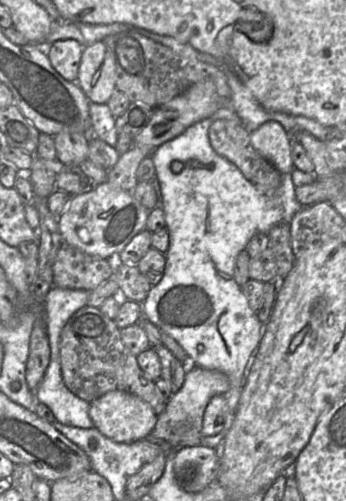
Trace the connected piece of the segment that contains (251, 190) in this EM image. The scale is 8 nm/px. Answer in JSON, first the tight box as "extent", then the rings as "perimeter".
{"extent":[142,103,316,440],"perimeter":[[[224,103],[212,116],[191,125],[180,135],[160,145],[151,155],[156,170],[156,180],[162,193],[162,209],[170,243],[166,252],[164,275],[159,283],[152,286],[142,303],[143,317],[161,332],[174,338],[189,356],[184,384],[168,399],[165,410],[158,415],[157,423],[150,433],[152,440],[168,439],[179,423],[186,423],[185,425],[191,425],[202,432],[204,412],[215,395],[226,396],[230,424],[232,423],[250,364],[265,326],[257,318],[256,312],[249,307],[242,287],[235,280],[236,258],[246,249],[256,233],[269,233],[272,227],[279,223],[290,223],[295,213],[304,207],[296,199],[295,188],[313,183],[316,179],[313,173],[305,173],[294,168],[291,174],[282,175],[281,184],[273,196],[265,195],[242,174],[236,165],[218,155],[211,146],[209,127],[218,119],[241,122],[234,109]]]}

